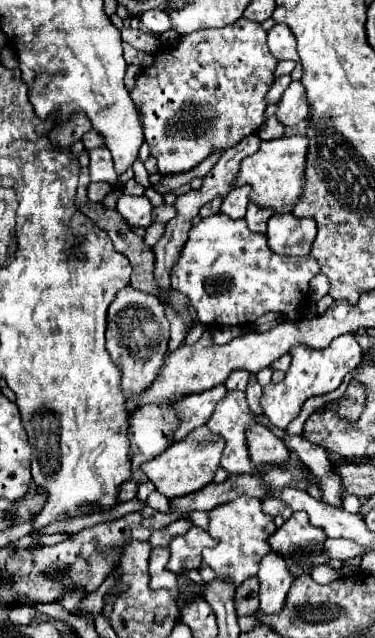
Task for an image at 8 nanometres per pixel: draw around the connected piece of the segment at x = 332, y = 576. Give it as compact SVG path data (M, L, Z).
M321 565L321 567L315 567L315 571L311 573L311 577L317 583L331 583L331 581L339 579L341 573L339 573L339 569L331 569L329 565Z

